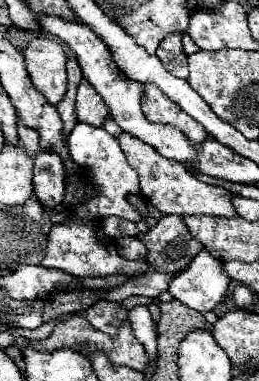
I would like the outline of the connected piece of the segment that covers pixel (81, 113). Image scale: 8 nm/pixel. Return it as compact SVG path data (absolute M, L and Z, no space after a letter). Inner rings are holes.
M82 79L78 86L75 113L79 121L89 123L93 127L103 127L105 117L111 117L109 107L103 103L101 95L95 91L87 79Z

